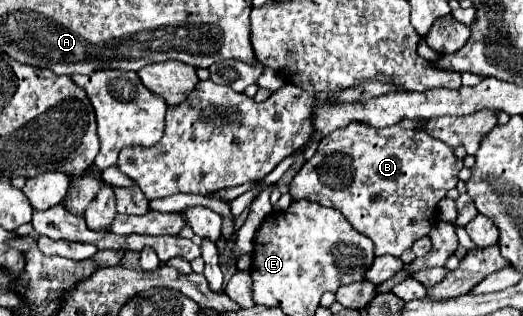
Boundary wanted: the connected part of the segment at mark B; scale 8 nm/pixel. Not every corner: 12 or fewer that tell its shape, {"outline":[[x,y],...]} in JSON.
{"outline":[[349,124],[289,184],[375,254],[429,234],[459,160],[425,132]]}

